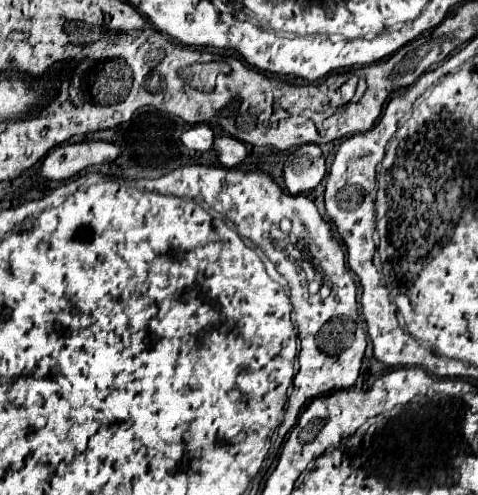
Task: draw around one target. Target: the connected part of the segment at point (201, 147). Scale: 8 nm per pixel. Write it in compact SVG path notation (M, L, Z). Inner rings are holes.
M200 123L200 125L194 125L190 127L188 131L184 131L180 135L180 141L192 149L192 151L208 151L212 149L212 143L214 143L214 133L208 125Z

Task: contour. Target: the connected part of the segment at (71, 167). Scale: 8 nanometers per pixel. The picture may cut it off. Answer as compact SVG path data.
M84 141L74 145L60 145L52 149L40 169L40 175L54 181L66 181L90 165L110 163L120 157L120 147L108 141Z

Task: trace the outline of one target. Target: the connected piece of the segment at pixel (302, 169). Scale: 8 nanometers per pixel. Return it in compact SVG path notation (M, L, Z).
M302 145L294 149L284 163L284 183L292 195L314 189L324 175L326 165L318 145Z

